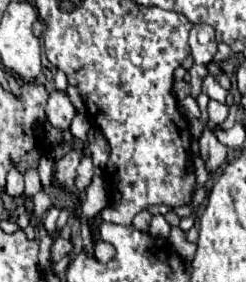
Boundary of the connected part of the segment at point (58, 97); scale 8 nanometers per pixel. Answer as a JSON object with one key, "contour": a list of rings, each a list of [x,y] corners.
{"contour":[[[53,91],[49,95],[47,103],[47,119],[49,123],[57,125],[57,129],[67,131],[71,125],[71,119],[77,115],[73,103],[69,101],[69,95],[65,91]]]}

